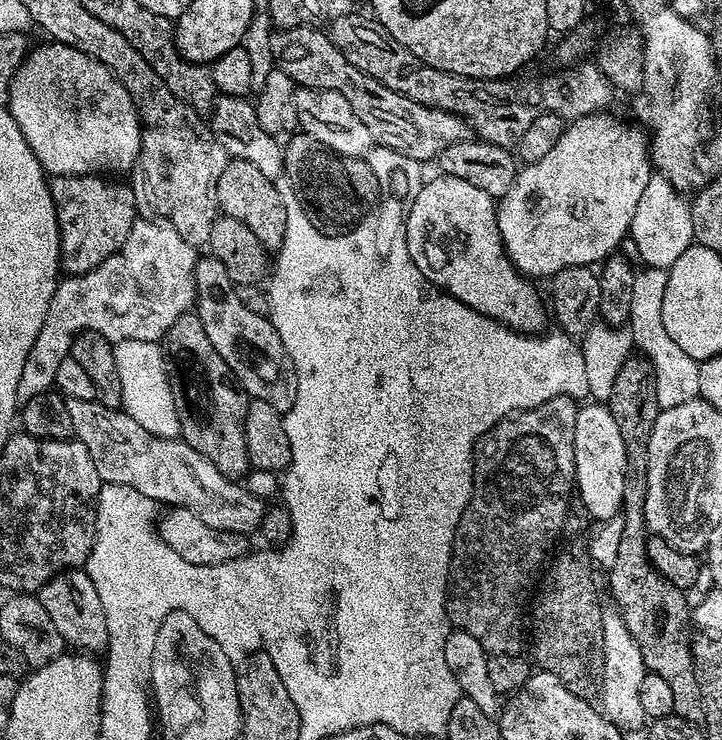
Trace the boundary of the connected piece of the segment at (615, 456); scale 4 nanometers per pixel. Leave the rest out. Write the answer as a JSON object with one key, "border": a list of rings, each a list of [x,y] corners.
{"border":[[[588,402],[588,405],[581,407],[576,413],[576,421],[574,422],[574,462],[576,463],[576,479],[574,481],[575,491],[578,493],[578,500],[582,505],[583,511],[587,513],[593,521],[599,522],[609,520],[612,516],[617,515],[624,507],[624,471],[626,470],[626,446],[622,446],[622,434],[618,430],[618,422],[614,422],[614,414],[610,414],[607,403],[604,402]]]}

